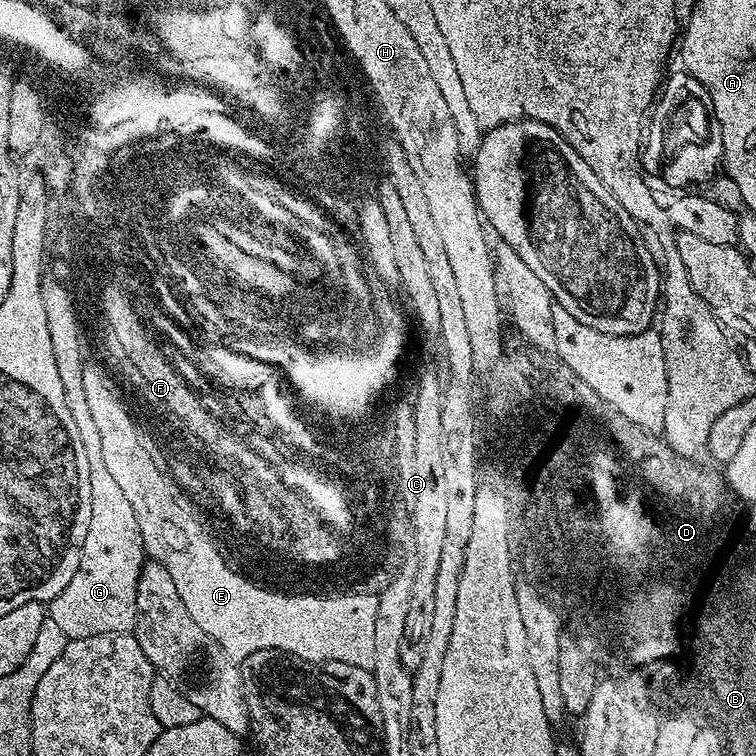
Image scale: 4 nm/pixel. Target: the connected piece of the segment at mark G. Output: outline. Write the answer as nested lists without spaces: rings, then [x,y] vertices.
[[[67,357],[57,362],[66,407],[70,414],[74,414],[74,426],[78,426],[78,438],[86,450],[86,463],[90,469],[90,530],[86,530],[86,542],[82,542],[82,554],[74,578],[70,578],[62,594],[47,605],[47,615],[69,640],[90,638],[94,634],[132,632],[136,626],[136,587],[140,570],[146,563],[144,539],[130,501],[106,467],[102,437],[98,435],[94,418],[90,418],[90,406],[83,390],[83,367]]]

